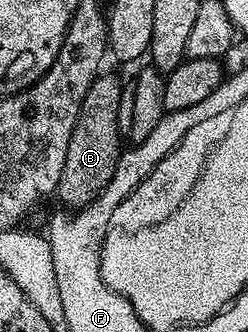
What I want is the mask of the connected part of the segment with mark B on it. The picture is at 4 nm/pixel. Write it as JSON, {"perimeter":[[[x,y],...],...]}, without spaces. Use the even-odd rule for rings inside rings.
{"perimeter":[[[102,72],[87,88],[75,128],[71,132],[71,144],[67,144],[67,160],[63,164],[63,176],[59,176],[56,197],[70,211],[90,206],[107,188],[111,176],[115,176],[115,164],[123,149],[123,136],[119,132],[119,100],[123,83],[113,74]]]}

